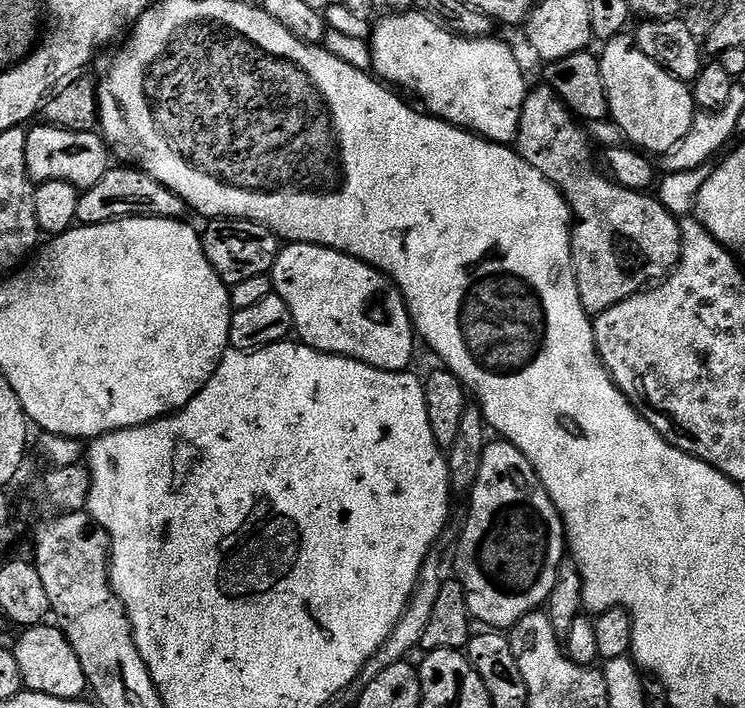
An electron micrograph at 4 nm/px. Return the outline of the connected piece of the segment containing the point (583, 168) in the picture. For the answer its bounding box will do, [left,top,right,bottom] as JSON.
[514,87,680,314]

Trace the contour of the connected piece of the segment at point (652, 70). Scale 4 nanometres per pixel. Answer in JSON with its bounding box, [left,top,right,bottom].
[599,34,698,154]

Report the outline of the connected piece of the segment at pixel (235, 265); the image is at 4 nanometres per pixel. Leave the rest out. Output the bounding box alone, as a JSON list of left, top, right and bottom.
[200,218,282,286]

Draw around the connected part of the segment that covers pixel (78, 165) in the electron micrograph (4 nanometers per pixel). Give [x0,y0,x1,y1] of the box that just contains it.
[26,123,110,190]

